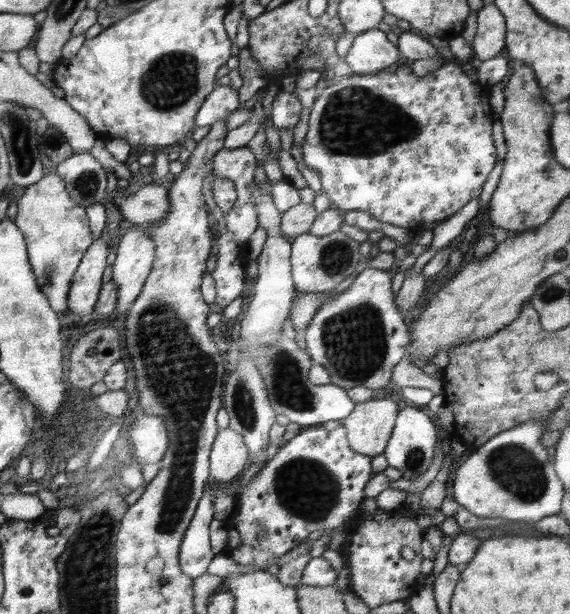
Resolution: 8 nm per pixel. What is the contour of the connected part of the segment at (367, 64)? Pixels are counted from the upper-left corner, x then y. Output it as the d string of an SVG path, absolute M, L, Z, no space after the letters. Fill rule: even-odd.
M372 28L356 35L344 61L354 74L374 74L380 69L388 69L388 65L398 61L398 57L398 46L392 45L382 30Z

